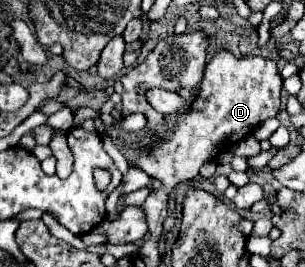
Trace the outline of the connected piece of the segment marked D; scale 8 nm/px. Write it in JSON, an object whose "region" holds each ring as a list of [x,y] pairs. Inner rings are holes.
{"region":[[[217,50],[207,62],[205,80],[199,88],[199,98],[193,100],[189,112],[181,114],[173,132],[161,134],[163,140],[145,146],[135,160],[135,164],[149,176],[161,180],[159,192],[151,192],[143,202],[149,232],[161,236],[163,220],[167,218],[167,198],[177,182],[193,180],[199,176],[199,168],[205,162],[217,158],[221,150],[233,148],[245,136],[249,136],[263,120],[275,118],[281,110],[281,74],[273,60],[255,58],[235,58],[229,50]]]}

